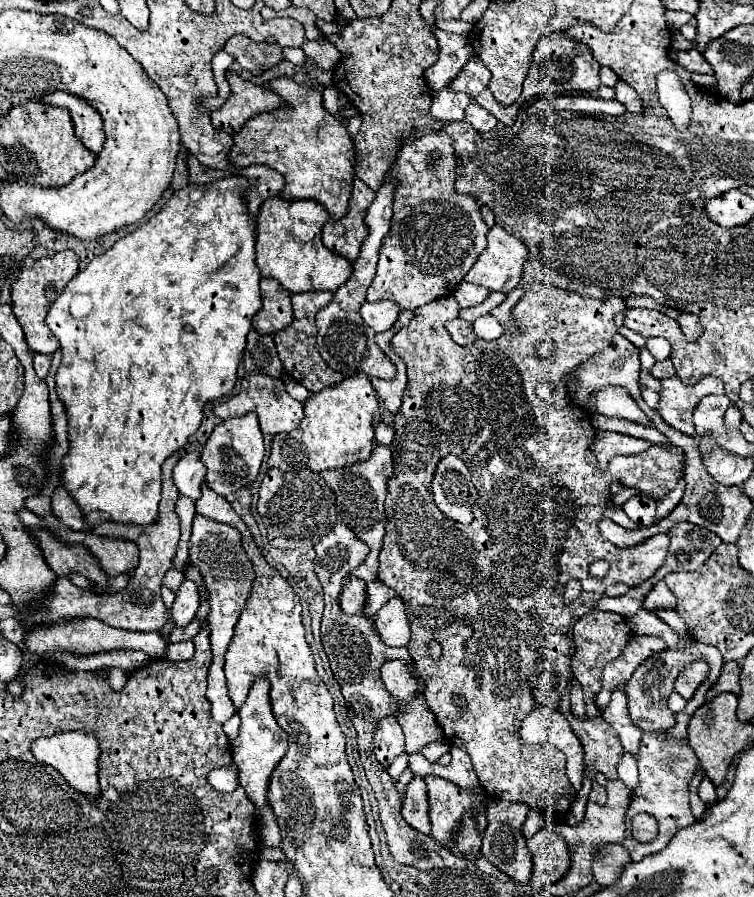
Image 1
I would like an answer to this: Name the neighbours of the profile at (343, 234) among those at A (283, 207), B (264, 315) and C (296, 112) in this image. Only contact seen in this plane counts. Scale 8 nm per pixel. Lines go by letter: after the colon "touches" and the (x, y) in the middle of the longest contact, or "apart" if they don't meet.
A: touches (330, 248)
B: apart
C: touches (347, 204)

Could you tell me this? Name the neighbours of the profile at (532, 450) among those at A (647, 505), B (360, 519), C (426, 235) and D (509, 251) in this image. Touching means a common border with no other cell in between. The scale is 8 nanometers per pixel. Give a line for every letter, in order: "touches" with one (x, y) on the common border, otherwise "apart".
A: touches (649, 496)
B: touches (385, 498)
C: touches (439, 298)
D: touches (477, 285)

